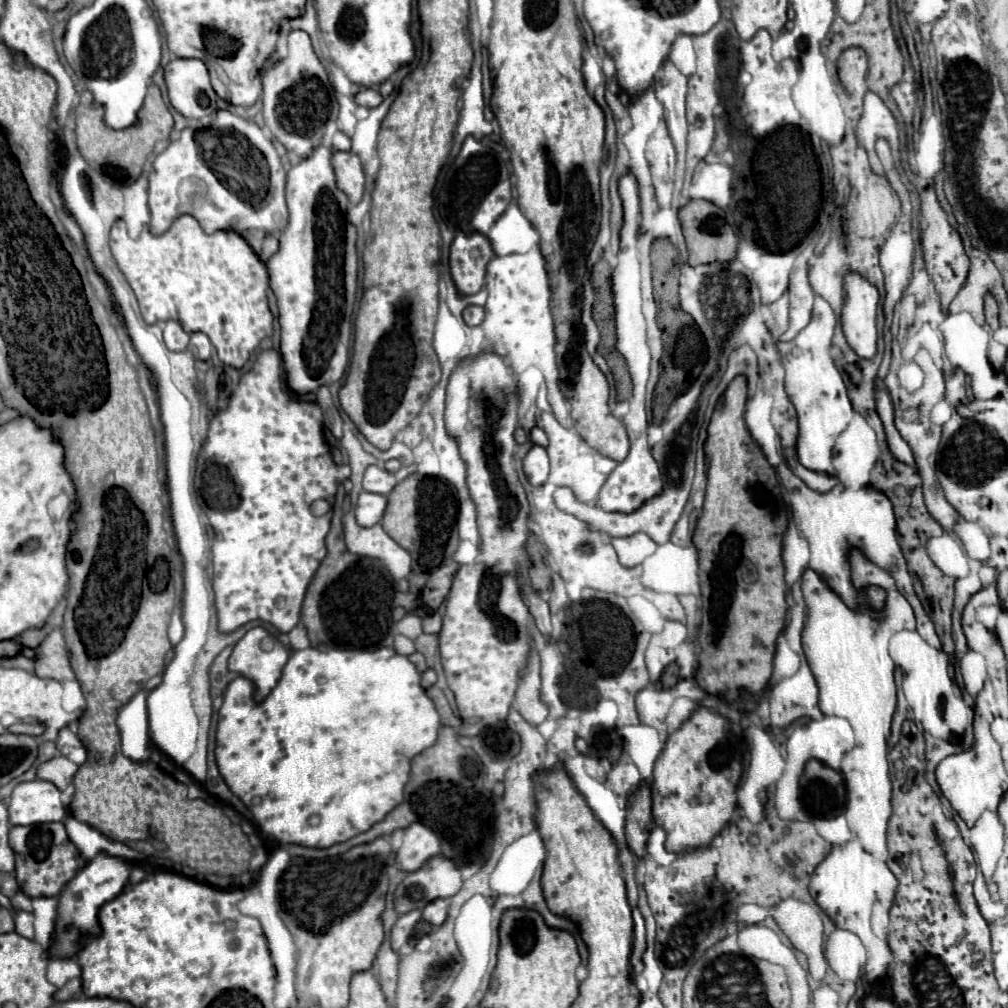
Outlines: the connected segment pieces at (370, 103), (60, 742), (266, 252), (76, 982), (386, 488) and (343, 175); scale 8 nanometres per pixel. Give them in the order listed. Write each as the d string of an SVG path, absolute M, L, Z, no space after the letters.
M363 88L355 96L355 102L361 104L361 106L365 106L365 108L375 108L375 106L379 106L383 102L383 96L375 88Z
M63 728L63 730L59 732L59 738L57 738L57 748L59 748L59 752L61 752L63 756L67 756L69 750L71 750L71 748L77 748L77 746L81 746L81 740L77 738L77 734L73 734L69 728Z
M271 234L265 236L263 246L261 246L261 260L269 260L269 256L273 256L277 252L277 246L279 246L279 242L275 236L271 236Z
M73 978L61 990L57 990L55 1000L69 1000L69 998L73 998L77 994L81 994L81 978Z
M369 466L365 470L365 476L363 476L363 490L365 492L375 492L375 494L387 496L395 484L397 484L395 476L379 466Z
M335 150L331 156L331 164L335 168L339 190L347 194L351 204L357 204L363 196L363 186L365 186L365 174L359 158L353 152Z

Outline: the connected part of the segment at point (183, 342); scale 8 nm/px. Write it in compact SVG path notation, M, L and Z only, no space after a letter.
M167 320L163 324L163 338L169 350L185 350L189 344L189 334L175 320Z

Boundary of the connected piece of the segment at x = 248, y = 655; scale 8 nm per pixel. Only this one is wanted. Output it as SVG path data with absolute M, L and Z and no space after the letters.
M251 628L235 644L233 654L229 656L229 670L233 674L239 674L243 678L249 678L253 682L253 688L255 688L253 698L255 698L255 702L261 702L271 692L271 688L277 684L277 680L281 676L281 670L283 670L283 666L287 662L287 658L289 658L289 650L273 634L269 634L263 628Z

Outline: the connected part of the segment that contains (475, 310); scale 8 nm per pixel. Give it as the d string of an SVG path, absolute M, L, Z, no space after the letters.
M467 306L463 310L463 320L469 324L469 326L477 326L483 322L483 308L481 306Z

